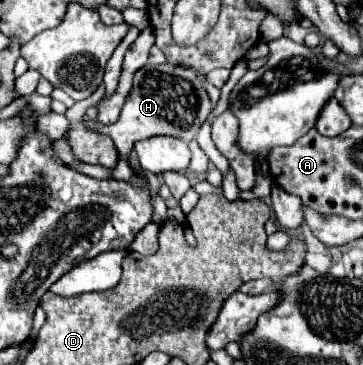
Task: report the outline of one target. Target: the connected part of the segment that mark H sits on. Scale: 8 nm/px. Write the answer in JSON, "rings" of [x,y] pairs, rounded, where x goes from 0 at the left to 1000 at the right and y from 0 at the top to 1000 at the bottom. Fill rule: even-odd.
{"rings":[[[449,173],[449,178],[399,178],[372,200],[366,244],[339,288],[322,337],[289,345],[256,329],[231,337],[267,364],[306,370],[328,414],[328,430],[350,441],[350,425],[358,422],[372,386],[394,386],[427,370],[466,370],[504,381],[515,392],[532,386],[548,364],[548,348],[570,332],[581,299],[587,288],[576,277],[576,260],[532,189]]]}

